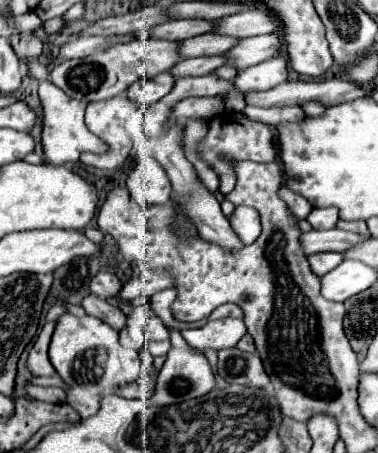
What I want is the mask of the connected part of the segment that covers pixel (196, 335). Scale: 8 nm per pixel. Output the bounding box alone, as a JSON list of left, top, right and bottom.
[181,318,247,350]

